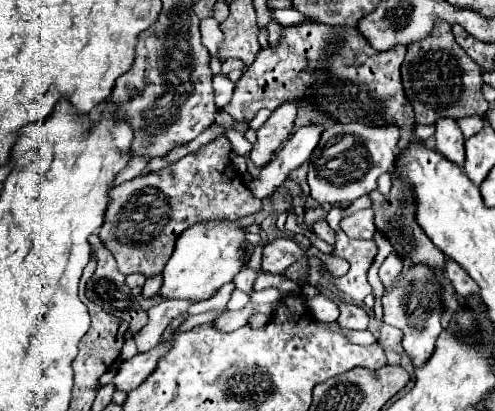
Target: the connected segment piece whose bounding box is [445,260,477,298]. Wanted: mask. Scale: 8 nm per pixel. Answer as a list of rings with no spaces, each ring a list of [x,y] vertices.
[[[453,260],[445,262],[445,276],[449,280],[449,284],[453,286],[453,290],[461,296],[467,298],[471,294],[477,294],[477,284],[473,282],[473,278],[469,278],[469,274]]]

